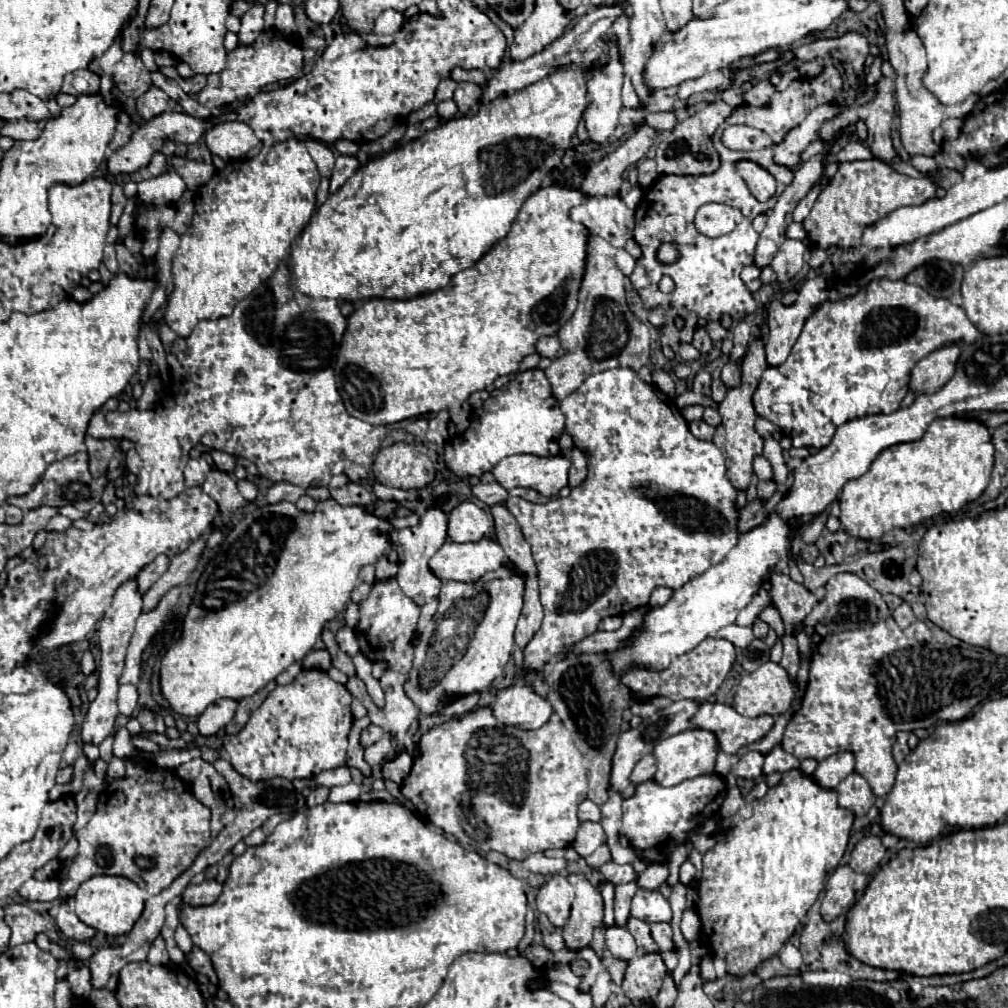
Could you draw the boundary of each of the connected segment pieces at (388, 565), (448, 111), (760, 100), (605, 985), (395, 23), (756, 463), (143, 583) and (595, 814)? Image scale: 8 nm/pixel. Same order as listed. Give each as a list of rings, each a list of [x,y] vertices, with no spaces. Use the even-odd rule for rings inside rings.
[[[383,557],[377,565],[375,565],[375,579],[391,579],[397,575],[397,563],[391,563],[387,557]]]
[[[449,99],[449,101],[439,101],[437,105],[437,115],[443,117],[443,119],[453,119],[457,115],[457,107],[455,103]]]
[[[759,81],[751,89],[745,91],[745,103],[751,107],[763,107],[769,103],[773,95],[773,85],[769,81]]]
[[[603,971],[603,975],[605,977],[601,977],[601,981],[595,981],[593,985],[591,985],[591,995],[593,995],[593,1001],[595,1001],[595,1007],[601,1007],[605,1001],[607,1001],[607,997],[609,997],[609,993],[611,993],[611,981],[609,981],[609,977],[607,977],[607,973]]]
[[[383,11],[383,15],[379,15],[379,19],[373,25],[373,33],[375,35],[391,35],[395,31],[399,31],[399,27],[403,27],[405,17],[397,11]]]
[[[763,455],[755,457],[753,463],[751,463],[751,467],[753,467],[753,473],[759,477],[759,481],[771,481],[773,479],[771,465],[769,465],[769,461]]]
[[[143,569],[137,577],[135,577],[135,583],[137,583],[137,591],[139,593],[145,593],[151,585],[153,585],[153,581],[155,581],[155,573],[151,573],[151,571],[147,571],[147,569]]]
[[[583,799],[579,803],[579,819],[581,821],[599,821],[599,807],[595,803],[591,803],[589,799]]]

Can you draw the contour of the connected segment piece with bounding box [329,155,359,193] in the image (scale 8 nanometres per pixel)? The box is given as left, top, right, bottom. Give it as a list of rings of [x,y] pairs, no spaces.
[[[339,155],[339,157],[335,159],[335,169],[333,169],[331,177],[329,177],[329,191],[335,193],[335,191],[357,171],[357,167],[359,167],[359,163],[357,163],[353,157],[343,157],[343,155]]]

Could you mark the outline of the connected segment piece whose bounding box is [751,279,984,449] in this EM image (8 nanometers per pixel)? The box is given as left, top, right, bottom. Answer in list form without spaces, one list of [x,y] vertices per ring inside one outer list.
[[[873,279],[857,295],[843,301],[829,301],[809,317],[799,339],[791,347],[787,361],[777,367],[767,367],[761,373],[751,395],[753,407],[759,417],[769,419],[777,429],[781,429],[791,439],[793,447],[821,449],[829,443],[839,425],[863,415],[897,411],[909,389],[913,365],[927,353],[951,343],[975,343],[975,339],[983,337],[969,323],[961,307],[951,301],[933,297],[925,289],[907,281]]]

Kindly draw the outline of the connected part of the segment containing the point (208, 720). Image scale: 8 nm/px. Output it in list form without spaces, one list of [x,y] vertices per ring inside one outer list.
[[[221,699],[217,703],[213,703],[211,707],[207,707],[203,711],[203,715],[199,717],[199,733],[203,737],[211,737],[215,735],[217,731],[221,731],[233,717],[235,713],[235,701],[229,701],[229,699]]]

